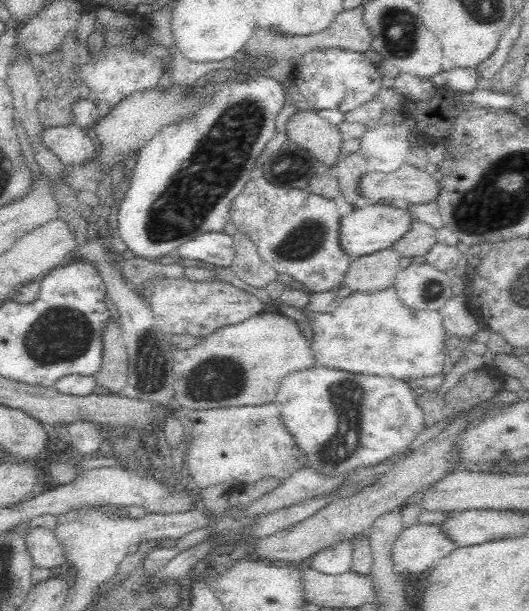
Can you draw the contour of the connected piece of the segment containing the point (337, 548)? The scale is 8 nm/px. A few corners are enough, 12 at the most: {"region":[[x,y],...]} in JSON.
{"region":[[352,541],[320,549],[302,566],[325,575],[351,571]]}

